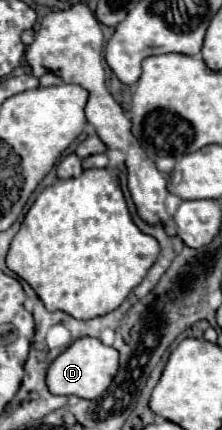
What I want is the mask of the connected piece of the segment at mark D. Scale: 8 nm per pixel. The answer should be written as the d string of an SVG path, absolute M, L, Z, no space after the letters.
M81 337L73 341L47 369L47 387L53 395L75 395L81 399L97 399L113 381L119 367L119 353L103 345L99 339Z

